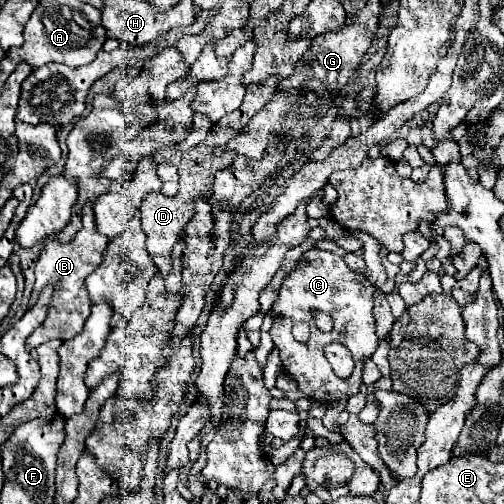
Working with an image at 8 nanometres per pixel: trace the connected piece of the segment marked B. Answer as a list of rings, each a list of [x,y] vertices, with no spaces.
[[[88,200],[84,204],[84,208],[82,208],[82,228],[74,234],[74,238],[70,242],[62,242],[62,240],[58,240],[58,236],[50,236],[50,240],[46,240],[46,244],[44,244],[44,250],[40,252],[40,258],[38,258],[36,268],[34,268],[36,284],[34,284],[34,292],[32,292],[32,298],[30,298],[30,306],[36,304],[38,292],[44,286],[52,284],[56,290],[52,294],[52,304],[48,306],[46,320],[28,338],[30,350],[38,348],[42,342],[48,342],[52,338],[68,340],[68,338],[80,334],[82,328],[84,328],[84,320],[90,314],[90,298],[88,298],[84,280],[102,262],[102,254],[108,246],[106,236],[102,236],[94,228],[94,208],[92,206],[94,206],[92,200]]]

